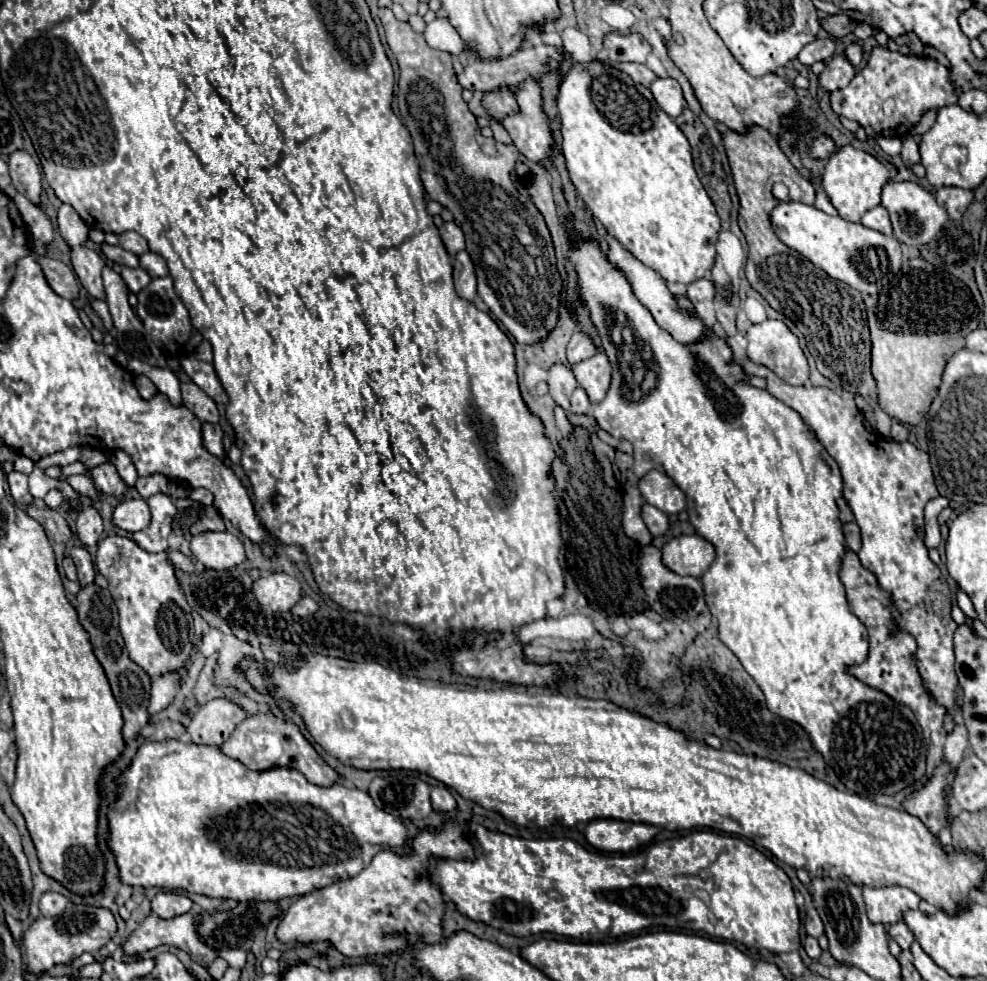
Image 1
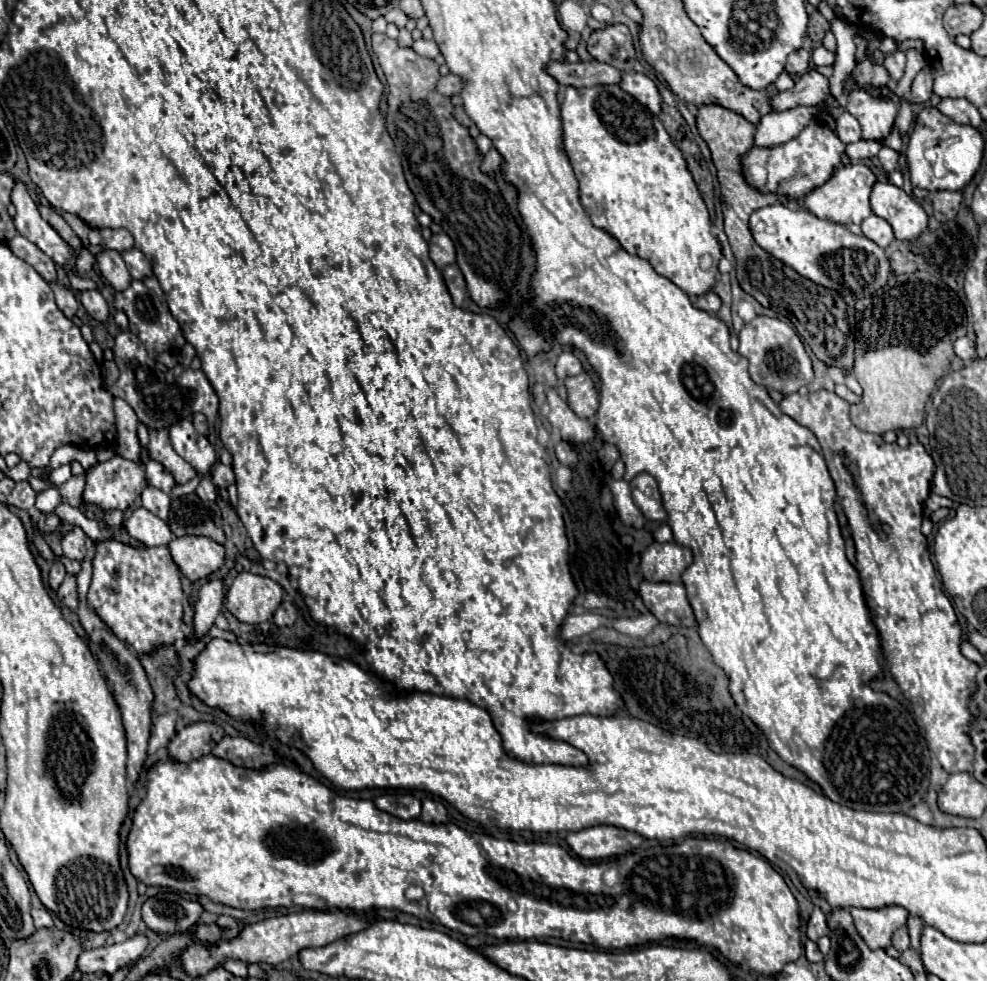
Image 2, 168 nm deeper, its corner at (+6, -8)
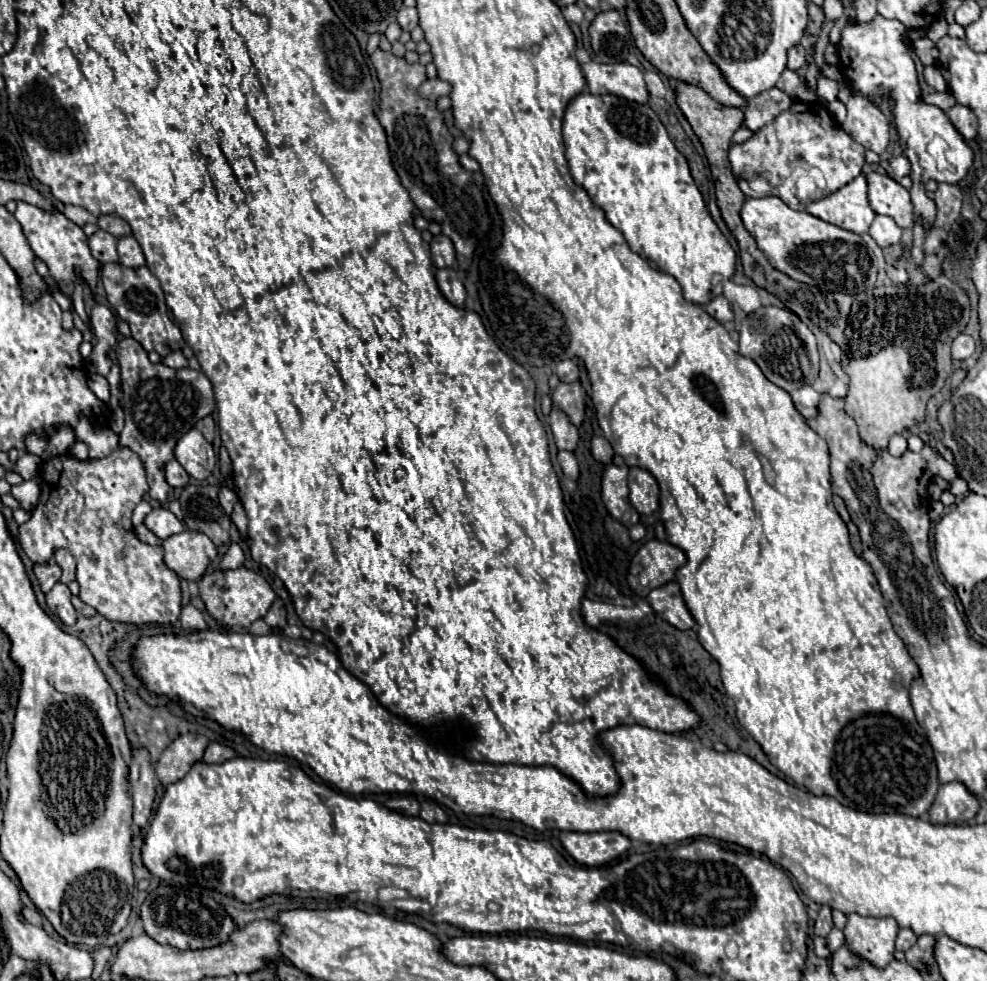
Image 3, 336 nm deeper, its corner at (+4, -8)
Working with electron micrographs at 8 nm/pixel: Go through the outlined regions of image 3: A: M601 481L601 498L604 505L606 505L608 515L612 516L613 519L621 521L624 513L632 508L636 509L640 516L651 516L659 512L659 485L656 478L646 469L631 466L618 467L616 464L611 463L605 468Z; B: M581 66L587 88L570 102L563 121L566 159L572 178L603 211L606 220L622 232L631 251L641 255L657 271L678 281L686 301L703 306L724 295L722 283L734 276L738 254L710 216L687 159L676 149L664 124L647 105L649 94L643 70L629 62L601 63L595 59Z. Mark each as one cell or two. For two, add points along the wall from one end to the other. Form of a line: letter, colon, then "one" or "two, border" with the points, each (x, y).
A: two, border (629, 466), (627, 472), (627, 499), (631, 508)
B: two, border (586, 91), (588, 90), (593, 94), (615, 94), (628, 100), (646, 104)

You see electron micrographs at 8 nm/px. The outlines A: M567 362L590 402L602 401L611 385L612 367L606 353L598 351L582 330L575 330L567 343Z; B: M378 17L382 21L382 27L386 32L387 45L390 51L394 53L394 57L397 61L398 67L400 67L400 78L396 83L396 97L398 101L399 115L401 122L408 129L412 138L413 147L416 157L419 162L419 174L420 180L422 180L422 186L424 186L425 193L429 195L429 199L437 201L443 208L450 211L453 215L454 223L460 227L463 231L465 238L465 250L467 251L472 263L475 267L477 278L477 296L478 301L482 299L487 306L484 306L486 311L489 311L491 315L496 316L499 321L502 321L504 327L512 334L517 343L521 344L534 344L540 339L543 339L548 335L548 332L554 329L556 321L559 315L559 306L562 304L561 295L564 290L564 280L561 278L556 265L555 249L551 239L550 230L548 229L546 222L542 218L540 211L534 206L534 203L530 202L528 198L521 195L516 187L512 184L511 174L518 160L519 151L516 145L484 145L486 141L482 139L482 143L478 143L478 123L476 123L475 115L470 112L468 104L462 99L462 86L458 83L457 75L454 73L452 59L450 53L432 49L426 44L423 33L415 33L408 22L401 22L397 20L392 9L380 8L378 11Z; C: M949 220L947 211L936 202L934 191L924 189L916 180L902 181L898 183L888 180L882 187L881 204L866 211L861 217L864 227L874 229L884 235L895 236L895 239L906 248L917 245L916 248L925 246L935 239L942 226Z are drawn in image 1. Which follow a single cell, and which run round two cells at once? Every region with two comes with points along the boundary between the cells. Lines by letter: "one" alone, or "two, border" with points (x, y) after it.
A: two, border (597, 350), (592, 356), (571, 366)
B: one
C: two, border (881, 203), (887, 211), (893, 235)

